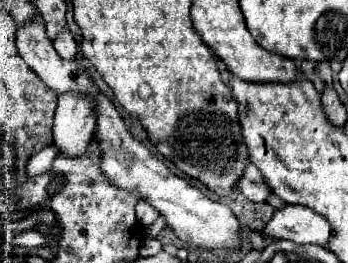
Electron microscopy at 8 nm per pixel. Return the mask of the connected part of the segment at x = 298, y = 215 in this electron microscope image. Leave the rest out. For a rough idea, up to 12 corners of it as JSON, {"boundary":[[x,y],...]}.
{"boundary":[[285,205],[265,233],[327,245],[331,223],[301,205]]}

